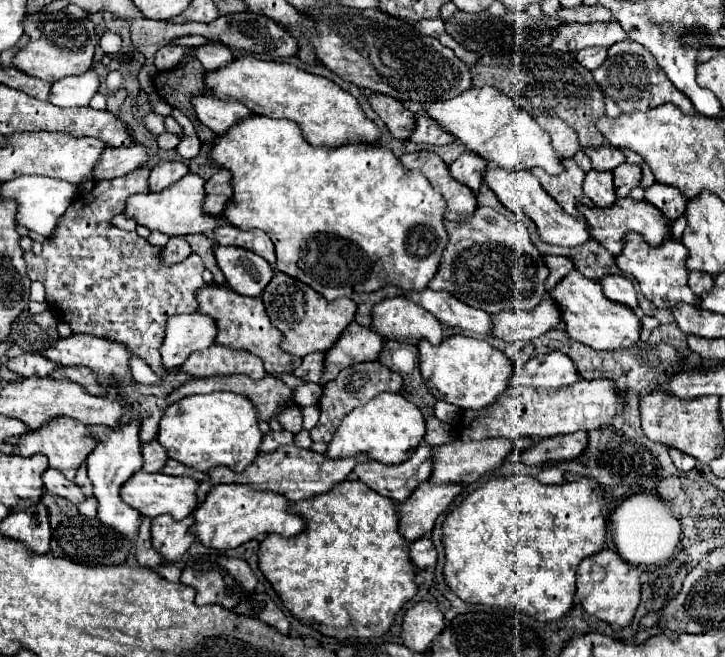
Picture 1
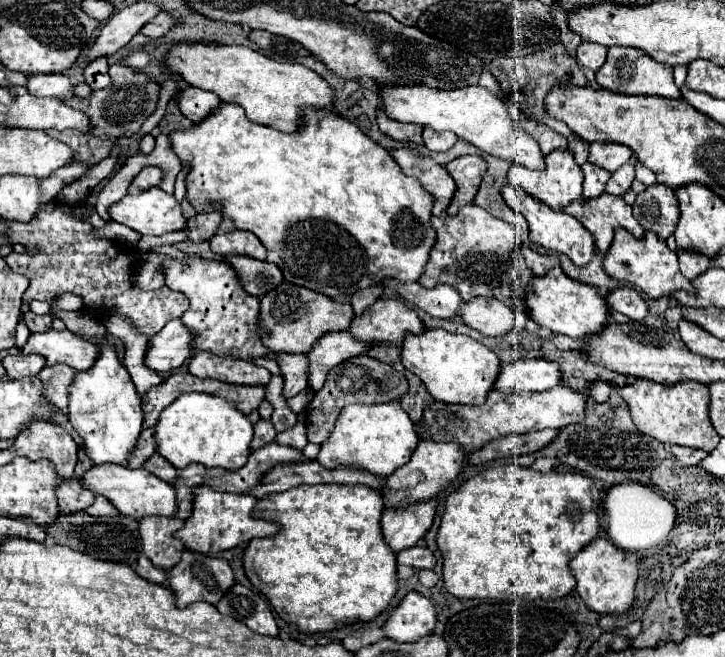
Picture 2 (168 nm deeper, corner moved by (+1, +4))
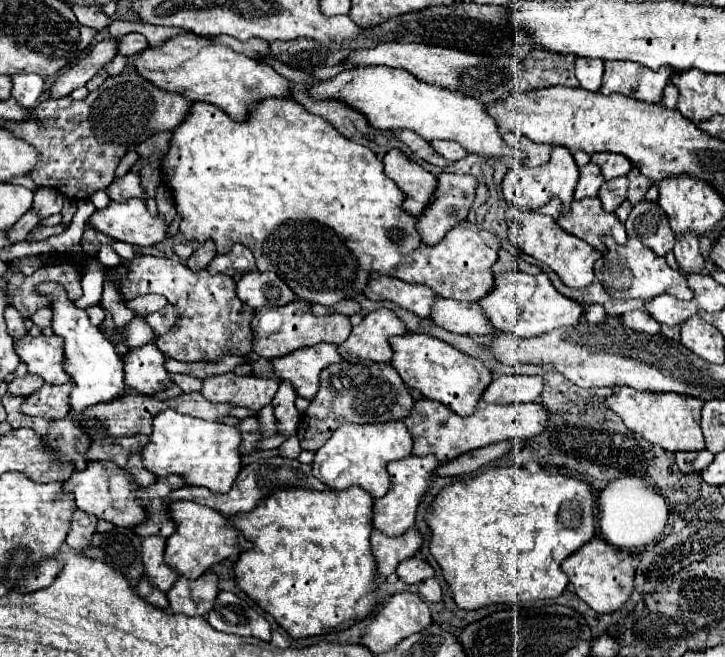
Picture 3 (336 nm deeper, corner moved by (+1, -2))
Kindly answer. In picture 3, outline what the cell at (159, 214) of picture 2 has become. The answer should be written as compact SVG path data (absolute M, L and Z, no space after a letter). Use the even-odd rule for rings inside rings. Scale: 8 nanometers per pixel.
M127 199L123 203L111 201L105 209L89 217L91 227L105 235L137 247L157 245L167 239L169 225L161 213L151 215L143 199Z

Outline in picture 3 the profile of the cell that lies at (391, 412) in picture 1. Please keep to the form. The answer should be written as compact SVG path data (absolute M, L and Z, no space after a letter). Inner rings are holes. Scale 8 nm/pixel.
M385 421L385 423L347 423L341 425L331 439L315 453L313 475L333 489L347 489L351 485L363 487L373 497L383 497L389 489L387 463L411 455L411 435L403 421Z

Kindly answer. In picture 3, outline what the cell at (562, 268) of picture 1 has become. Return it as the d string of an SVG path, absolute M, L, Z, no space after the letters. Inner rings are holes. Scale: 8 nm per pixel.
M501 249L501 251L499 251L499 259L497 259L497 263L493 265L493 271L495 271L495 273L507 273L507 271L515 271L515 269L517 269L517 271L523 271L523 273L531 273L531 275L541 273L539 267L529 265L529 263L523 261L521 257L515 257L515 255L511 255L509 251Z

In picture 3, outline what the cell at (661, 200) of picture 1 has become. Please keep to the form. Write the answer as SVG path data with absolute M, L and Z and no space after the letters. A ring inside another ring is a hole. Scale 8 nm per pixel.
M643 199L637 203L629 213L625 227L629 237L639 239L661 257L665 257L675 245L675 233L671 231L669 217L661 207L657 207L657 201Z

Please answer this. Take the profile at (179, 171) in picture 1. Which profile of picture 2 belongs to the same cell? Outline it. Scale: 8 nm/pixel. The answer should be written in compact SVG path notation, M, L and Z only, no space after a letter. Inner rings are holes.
M143 167L141 173L131 181L127 191L129 193L141 193L141 191L145 191L149 187L159 185L159 181L161 181L161 169L159 167Z

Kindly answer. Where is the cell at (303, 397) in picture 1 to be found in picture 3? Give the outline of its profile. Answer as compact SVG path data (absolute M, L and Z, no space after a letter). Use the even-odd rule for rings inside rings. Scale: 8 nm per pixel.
M271 405L263 407L263 409L259 411L257 419L259 419L259 423L261 423L261 431L263 431L263 435L265 435L265 437L269 437L269 435L277 433L277 417L275 417L275 413L273 413L273 407L271 407Z

